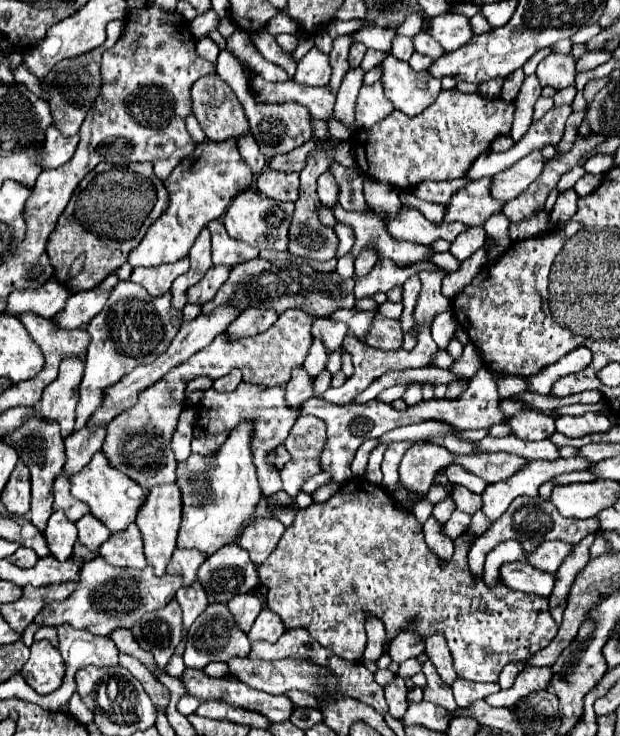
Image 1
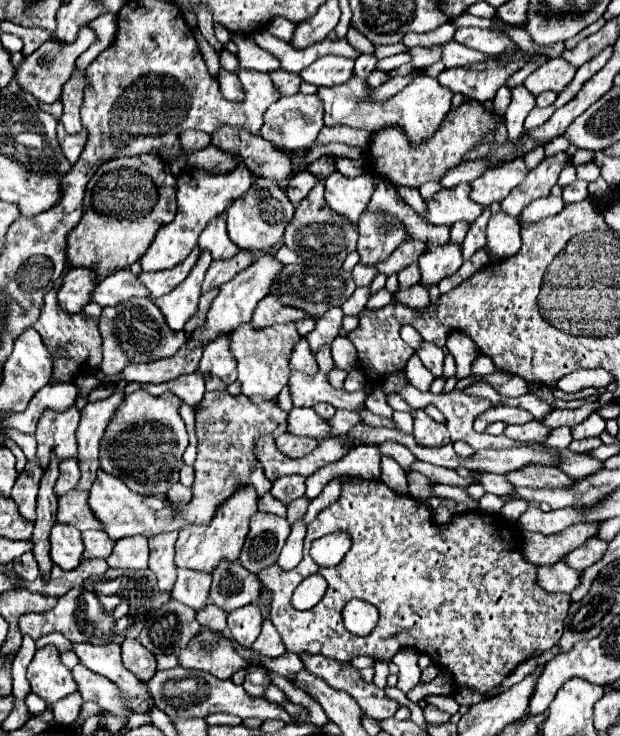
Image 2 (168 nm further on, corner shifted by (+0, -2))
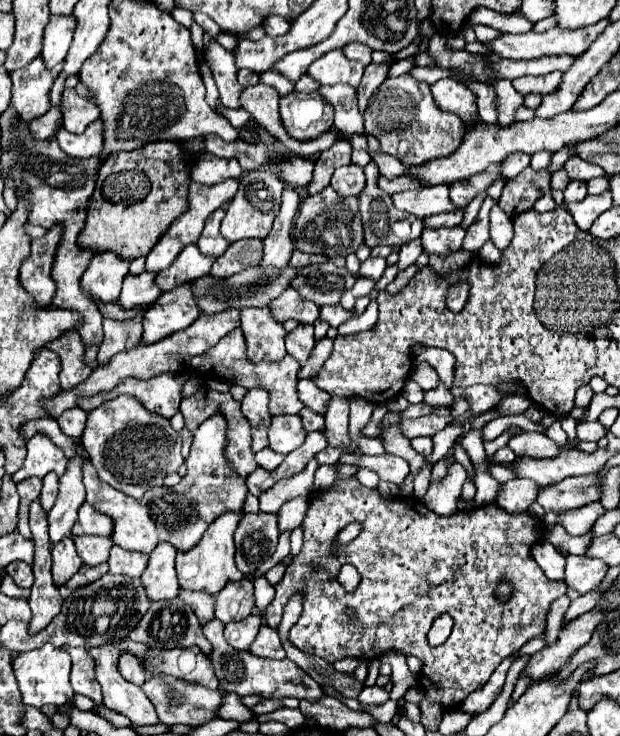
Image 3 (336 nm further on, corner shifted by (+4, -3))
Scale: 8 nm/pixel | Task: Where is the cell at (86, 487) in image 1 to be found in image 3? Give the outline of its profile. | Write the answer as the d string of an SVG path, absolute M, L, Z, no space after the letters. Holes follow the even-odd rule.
M220 414L208 418L196 432L194 442L188 454L188 474L174 486L158 486L148 490L140 500L122 494L114 490L112 486L104 484L94 466L90 464L88 456L80 450L80 438L70 438L62 432L56 432L56 420L40 418L32 424L24 424L22 428L26 438L32 438L34 434L46 434L64 454L76 454L84 456L84 488L86 488L86 502L92 504L96 510L108 514L114 518L114 534L112 542L118 544L124 550L132 552L144 552L150 554L156 544L170 542L178 552L188 552L192 546L198 544L206 528L224 512L240 512L244 498L248 494L248 488L244 488L244 478L234 476L234 472L228 468L228 462L224 460L224 444L226 444L226 422Z

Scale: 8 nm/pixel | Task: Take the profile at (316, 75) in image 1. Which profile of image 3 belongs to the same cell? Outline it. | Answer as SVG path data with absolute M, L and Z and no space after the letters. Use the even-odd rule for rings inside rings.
M342 50L324 54L320 60L312 62L308 68L308 76L328 86L344 82L344 84L352 84L354 88L358 88L362 74L364 74L364 64L346 58Z

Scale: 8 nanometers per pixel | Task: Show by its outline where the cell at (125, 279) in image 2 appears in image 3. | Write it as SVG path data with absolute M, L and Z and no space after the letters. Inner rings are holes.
M142 272L140 276L128 274L122 284L122 294L118 298L120 304L124 304L124 308L132 308L132 306L156 302L162 290L156 286L154 278L156 278L156 272Z

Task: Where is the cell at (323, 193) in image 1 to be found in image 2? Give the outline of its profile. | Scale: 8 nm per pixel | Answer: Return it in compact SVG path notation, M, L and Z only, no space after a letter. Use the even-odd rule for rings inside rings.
M336 171L324 181L324 187L326 187L324 199L326 199L328 207L334 213L346 217L356 227L360 215L364 213L370 197L376 189L376 183L374 183L374 175L370 171L362 173L354 179L348 179Z

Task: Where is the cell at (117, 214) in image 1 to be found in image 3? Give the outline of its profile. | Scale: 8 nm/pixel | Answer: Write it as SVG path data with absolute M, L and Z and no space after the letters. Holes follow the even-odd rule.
M168 140L144 144L132 152L110 154L100 166L86 226L80 232L78 244L94 252L112 250L128 260L148 256L170 224L188 210L190 168L198 160L200 154L190 154L180 142Z

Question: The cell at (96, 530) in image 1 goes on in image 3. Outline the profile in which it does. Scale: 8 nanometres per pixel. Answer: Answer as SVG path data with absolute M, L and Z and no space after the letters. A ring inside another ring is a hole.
M74 536L74 546L84 564L96 566L108 560L112 540L104 536Z

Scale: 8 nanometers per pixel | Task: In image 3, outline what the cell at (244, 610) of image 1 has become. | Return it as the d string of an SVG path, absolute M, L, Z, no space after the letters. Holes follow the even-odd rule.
M252 614L252 616L248 616L246 620L226 624L224 636L226 636L228 644L234 646L236 650L248 650L250 644L254 642L256 634L258 634L260 624L262 624L262 618L256 616L256 614Z

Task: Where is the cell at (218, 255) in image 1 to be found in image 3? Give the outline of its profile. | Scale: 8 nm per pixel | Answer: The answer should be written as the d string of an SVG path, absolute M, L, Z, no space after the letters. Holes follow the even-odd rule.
M218 208L216 212L210 214L210 218L206 220L206 226L202 230L202 236L198 238L198 248L200 252L218 258L226 248L228 248L228 240L224 240L224 236L220 234L220 222L224 218L224 208Z

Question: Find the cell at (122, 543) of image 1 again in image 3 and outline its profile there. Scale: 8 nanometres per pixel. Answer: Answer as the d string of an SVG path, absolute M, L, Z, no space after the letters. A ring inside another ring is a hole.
M114 546L110 550L108 564L110 564L110 574L140 578L148 564L148 556L144 556L140 552L124 552L124 548Z

